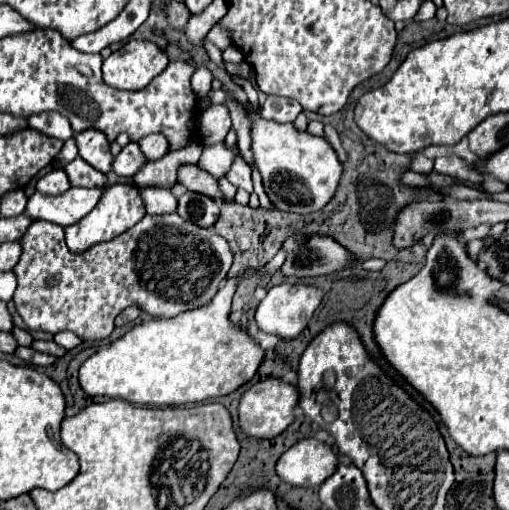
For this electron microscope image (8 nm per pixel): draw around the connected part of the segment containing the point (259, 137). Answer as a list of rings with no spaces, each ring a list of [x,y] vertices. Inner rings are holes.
[[[243,105],[251,121],[251,151],[255,167],[263,177],[263,187],[273,207],[293,213],[313,213],[323,209],[335,193],[341,177],[341,161],[323,139],[299,131],[293,123],[277,123],[261,117],[261,107]]]

